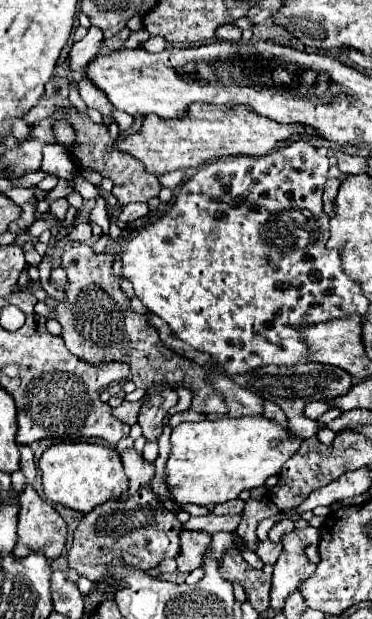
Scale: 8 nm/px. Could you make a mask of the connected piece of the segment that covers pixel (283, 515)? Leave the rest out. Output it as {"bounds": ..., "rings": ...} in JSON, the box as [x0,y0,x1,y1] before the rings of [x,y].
{"bounds":[256,512,293,541],"rings":[[[280,512],[275,517],[262,520],[256,529],[256,534],[258,536],[258,539],[261,541],[268,539],[267,534],[269,533],[272,526],[278,521],[281,521],[283,519],[288,519],[289,516],[291,516],[291,514],[293,514],[293,512]]]}

